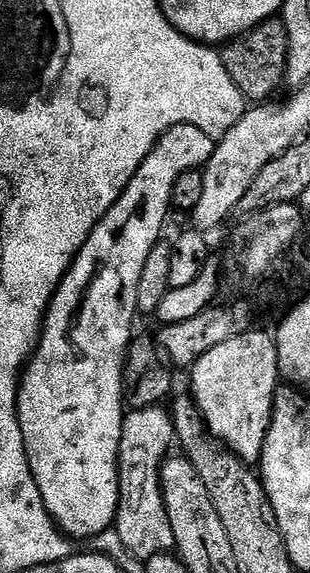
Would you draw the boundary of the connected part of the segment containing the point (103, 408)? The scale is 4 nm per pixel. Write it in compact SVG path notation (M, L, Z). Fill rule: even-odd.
M175 125L170 129L160 141L151 149L151 153L139 165L135 177L127 185L125 192L111 205L111 209L95 225L91 237L83 245L83 249L75 257L71 269L63 277L59 289L53 294L53 300L49 306L49 312L45 314L45 325L41 328L41 341L37 344L36 351L33 352L32 359L29 360L21 377L21 382L17 389L17 416L19 425L23 433L25 442L25 452L27 461L31 465L31 473L35 477L35 485L39 485L39 493L43 497L43 505L47 505L50 517L54 523L69 536L70 540L77 539L96 540L97 536L110 530L117 522L117 510L121 500L121 474L119 473L119 445L123 437L123 425L127 414L125 402L125 360L129 352L130 343L135 338L133 332L133 319L138 318L137 313L137 290L139 289L139 276L143 273L143 264L147 262L147 257L151 254L153 246L162 238L161 230L165 227L165 218L171 212L171 189L175 189L175 181L185 171L195 171L204 168L205 164L213 155L215 146L214 136L203 133L195 125Z

